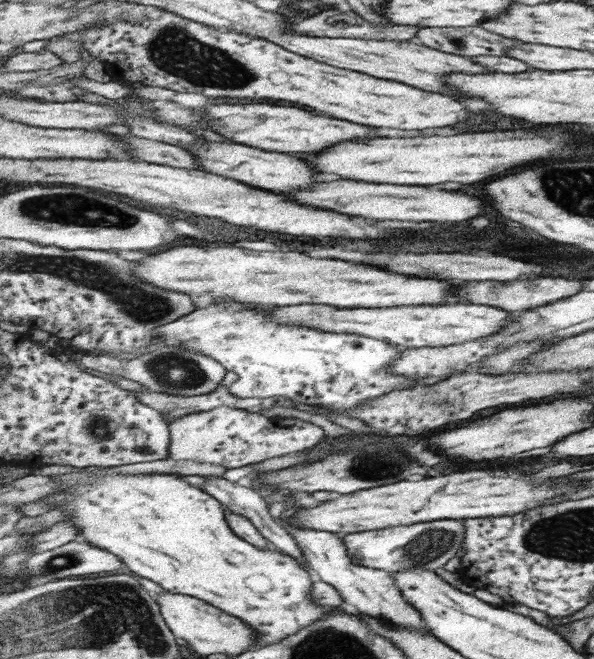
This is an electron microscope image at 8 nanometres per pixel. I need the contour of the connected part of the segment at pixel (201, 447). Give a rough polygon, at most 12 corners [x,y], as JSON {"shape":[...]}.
{"shape":[[221,406],[170,423],[169,459],[241,468],[327,436]]}

